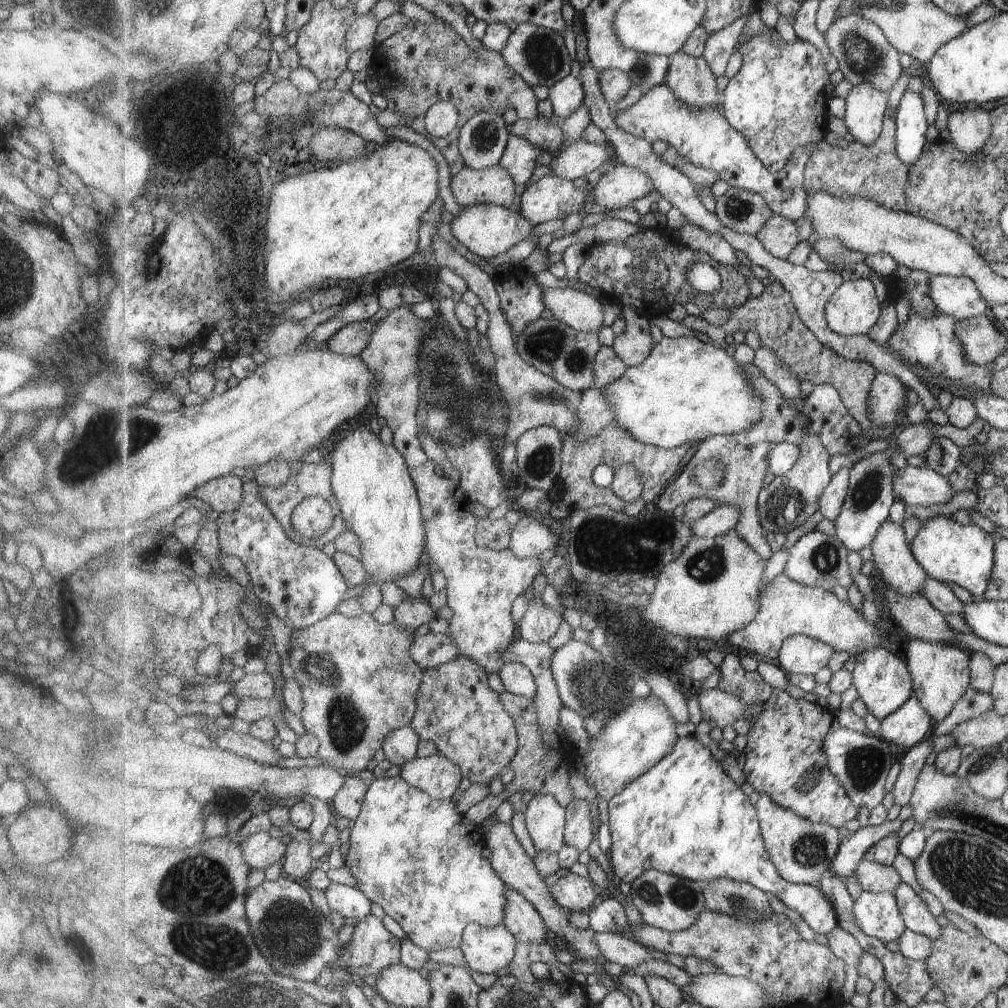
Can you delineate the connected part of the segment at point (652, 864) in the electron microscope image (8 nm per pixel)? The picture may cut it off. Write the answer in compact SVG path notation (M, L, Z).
M693 735L678 738L673 752L629 784L621 794L609 800L608 811L613 843L607 853L606 865L615 882L632 884L652 869L691 881L711 883L716 879L727 878L751 884L762 892L772 893L787 908L798 913L815 933L828 936L840 926L834 903L818 885L791 883L781 877L764 844L763 829L755 804L741 790L741 786L731 780L720 762L713 758L711 750Z

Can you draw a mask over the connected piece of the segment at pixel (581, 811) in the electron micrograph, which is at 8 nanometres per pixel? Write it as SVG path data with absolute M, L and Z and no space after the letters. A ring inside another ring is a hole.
M574 799L569 805L565 806L568 816L566 845L572 845L580 852L587 850L589 844L596 839L593 832L593 816L591 816L591 806L587 800Z

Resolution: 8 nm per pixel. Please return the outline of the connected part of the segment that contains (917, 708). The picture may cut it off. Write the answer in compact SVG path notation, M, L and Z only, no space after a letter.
M914 695L902 708L884 719L878 736L898 747L913 749L933 734L934 719Z

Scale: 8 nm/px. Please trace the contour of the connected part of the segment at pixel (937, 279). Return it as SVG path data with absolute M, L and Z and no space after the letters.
M931 275L930 288L936 308L957 321L985 315L990 308L971 278Z

